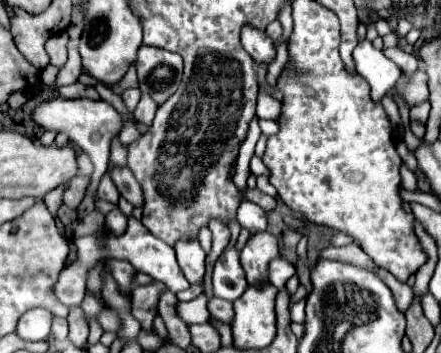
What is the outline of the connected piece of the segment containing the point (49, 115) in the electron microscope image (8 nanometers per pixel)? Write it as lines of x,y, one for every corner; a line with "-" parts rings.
55,97
51,101
41,103
31,113
31,119
33,119
33,123
37,127
41,127
45,131
67,133
69,141
91,157
91,161
95,165
95,171
91,175
91,182
86,189
85,197
77,209
78,216
82,219
95,209
94,195
97,192
101,175
107,171
107,165
109,165
109,145
111,145
111,139
121,129
121,115
103,99
93,101
93,99
63,99
63,97

